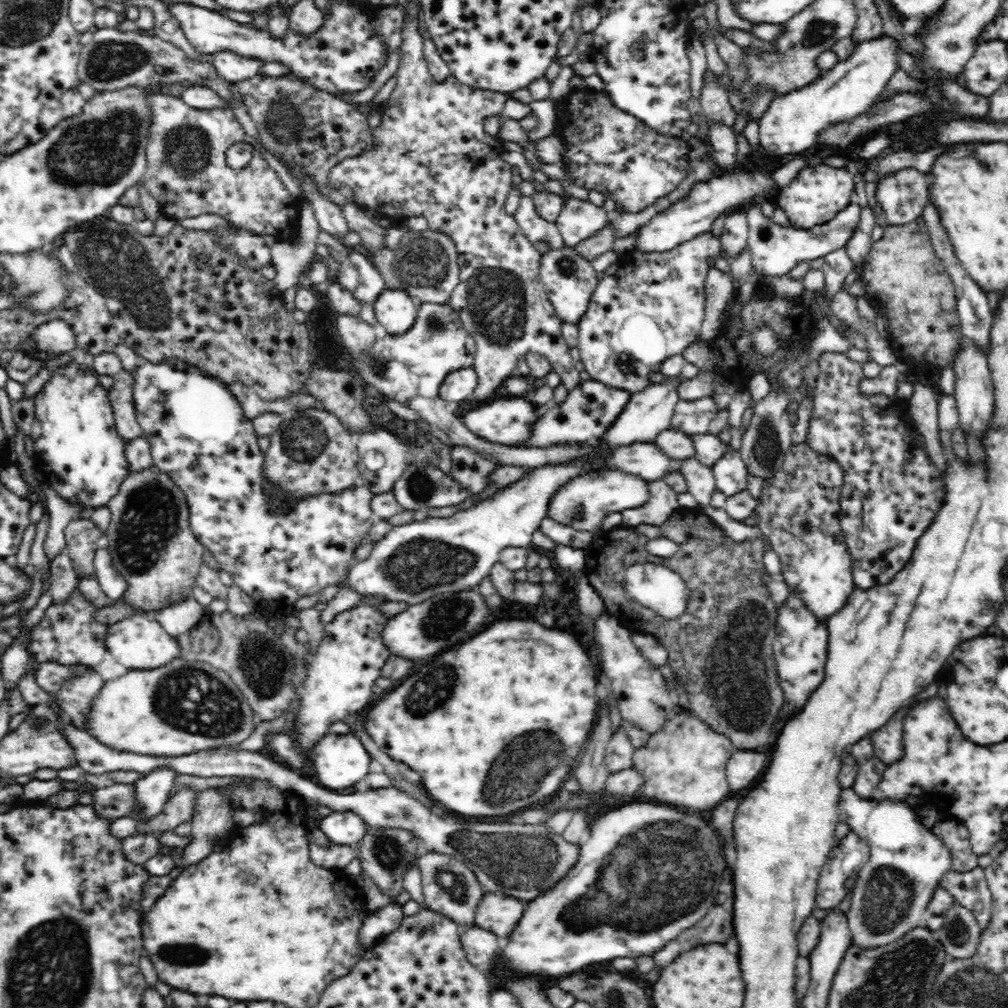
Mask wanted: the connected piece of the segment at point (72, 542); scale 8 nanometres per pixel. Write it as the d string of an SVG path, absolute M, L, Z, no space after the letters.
M78 518L69 522L65 531L67 555L79 579L96 577L94 554L104 544L104 537L104 532L90 519Z

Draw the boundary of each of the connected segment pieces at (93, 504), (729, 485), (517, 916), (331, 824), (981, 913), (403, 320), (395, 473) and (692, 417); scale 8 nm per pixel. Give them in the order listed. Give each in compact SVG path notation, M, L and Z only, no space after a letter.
M72 362L54 374L50 372L42 392L33 398L36 414L31 438L40 479L48 481L62 498L85 509L107 506L130 474L125 458L127 442L118 435L109 390L104 389L97 378L96 374L88 374Z
M728 449L713 465L717 490L721 490L727 497L747 489L749 473L740 453L735 449Z
M485 893L478 904L474 925L484 930L492 930L496 937L508 937L521 921L526 906L526 901L496 893Z
M332 811L319 822L320 830L334 844L357 844L366 832L362 817L352 811Z
M982 867L970 872L949 873L941 889L946 890L958 904L972 912L977 923L984 930L991 918L992 896Z
M384 287L373 303L375 317L389 334L410 330L418 316L418 306L406 289Z
M376 429L372 432L360 432L354 436L357 439L357 449L361 456L360 481L368 483L374 495L391 492L395 480L403 474L404 468L408 464L406 448L403 448L402 442L398 441L398 438L394 438L388 431Z
M711 398L678 402L671 428L690 436L707 434L714 416L718 414L718 406Z

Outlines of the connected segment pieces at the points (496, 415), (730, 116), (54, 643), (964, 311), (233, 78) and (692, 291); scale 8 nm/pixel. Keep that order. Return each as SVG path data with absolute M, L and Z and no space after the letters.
M528 397L510 398L510 400L496 400L490 404L482 404L480 408L474 408L466 412L463 425L475 435L484 441L492 444L501 444L514 446L516 443L526 438L530 434L532 424L539 418L536 414L537 407L529 402Z
M710 69L704 72L704 88L699 101L708 123L717 122L733 127L737 112L730 104L726 89L717 83L715 76Z
M74 590L66 602L52 602L44 618L28 632L26 649L40 660L54 661L63 665L96 666L104 660L107 648L104 642L106 623L96 618L96 608L88 604L88 600Z
M930 201L928 202L928 206L924 207L921 217L922 220L925 220L925 225L929 231L929 237L933 249L937 253L937 257L944 263L945 269L949 271L950 278L953 279L955 297L957 298L957 315L959 316L961 333L965 338L970 338L974 343L978 343L978 347L984 351L987 356L987 339L990 338L990 326L993 313L988 305L986 292L982 290L980 285L975 282L975 279L966 272L962 262L960 262L960 259L955 253L954 247L950 242L950 237L944 232L942 224L939 224L938 213L935 212Z
M228 51L212 54L210 62L220 77L224 77L234 84L256 76L260 72L260 68L266 63L259 59L242 57Z
M710 230L708 233L699 234L696 238L689 240L688 242L682 242L678 246L672 248L672 250L666 250L662 252L640 252L636 250L629 251L626 255L628 259L624 261L628 266L632 264L632 270L627 271L626 274L614 274L606 275L595 286L594 294L590 296L590 302L587 304L586 311L583 312L582 318L578 320L578 344L580 358L582 364L585 366L585 371L590 374L591 378L595 381L601 382L604 385L608 385L614 389L626 390L627 393L634 394L644 391L645 388L652 384L650 382L650 373L659 372L661 364L675 354L681 354L685 348L688 348L690 344L699 340L701 334L702 322L705 316L705 280L708 271L711 269L708 260L710 258L718 258L718 250L720 250L721 244L718 235Z

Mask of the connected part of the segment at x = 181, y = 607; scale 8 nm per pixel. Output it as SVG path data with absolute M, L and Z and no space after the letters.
M186 598L160 610L154 617L168 634L177 637L194 628L204 618L204 612L202 612L202 605L196 599Z

